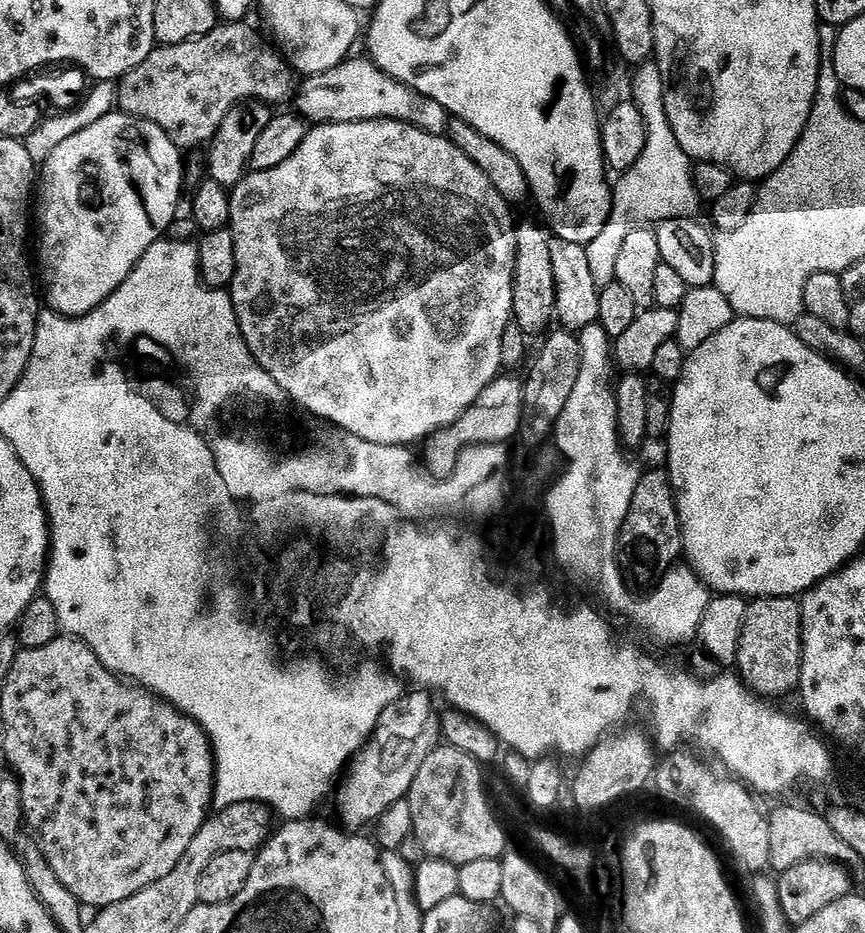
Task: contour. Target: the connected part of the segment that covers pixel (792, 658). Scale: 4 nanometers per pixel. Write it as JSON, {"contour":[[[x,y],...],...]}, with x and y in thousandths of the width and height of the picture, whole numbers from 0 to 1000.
{"contour":[[[874,641],[864,648],[849,716],[860,733],[875,744],[906,746],[924,738],[927,655],[920,646],[916,641]]]}

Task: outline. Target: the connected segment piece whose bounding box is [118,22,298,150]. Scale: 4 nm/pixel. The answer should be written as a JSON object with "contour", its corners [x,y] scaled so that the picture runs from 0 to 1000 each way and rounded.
{"contour":[[[254,24],[242,39],[231,39],[227,43],[216,43],[209,47],[182,49],[176,53],[169,66],[147,77],[138,87],[138,119],[178,131],[209,161],[227,159],[236,153],[239,155],[257,135],[258,128],[279,108],[301,107],[311,114],[320,114],[319,111],[327,107],[339,106],[345,93],[340,74],[329,65],[327,59],[306,43],[287,24]]]}

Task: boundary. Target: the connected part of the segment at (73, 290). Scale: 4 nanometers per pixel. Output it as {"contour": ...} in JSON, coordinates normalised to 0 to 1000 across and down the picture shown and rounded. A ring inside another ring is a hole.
{"contour":[[[129,118],[118,129],[120,137],[104,134],[64,156],[55,171],[49,176],[49,188],[44,193],[44,292],[49,297],[50,320],[54,329],[69,339],[87,341],[109,333],[123,319],[127,319],[132,311],[136,311],[136,307],[141,307],[141,302],[146,302],[164,272],[169,272],[169,268],[193,250],[190,248],[198,242],[203,232],[208,205],[215,198],[215,180],[148,180],[146,174],[141,174],[146,165],[143,148],[148,144],[141,128],[135,119]],[[102,197],[129,197],[129,202],[134,202],[134,206],[143,206],[143,210],[111,210],[111,202],[102,202]]]}

